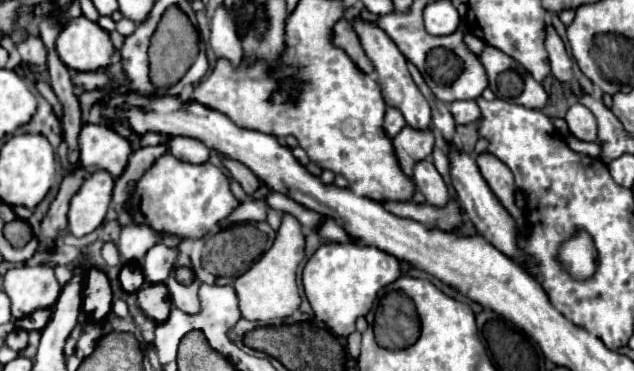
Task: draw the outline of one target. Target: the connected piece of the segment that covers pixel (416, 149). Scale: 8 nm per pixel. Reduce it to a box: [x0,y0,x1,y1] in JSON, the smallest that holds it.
[392,126,434,180]

